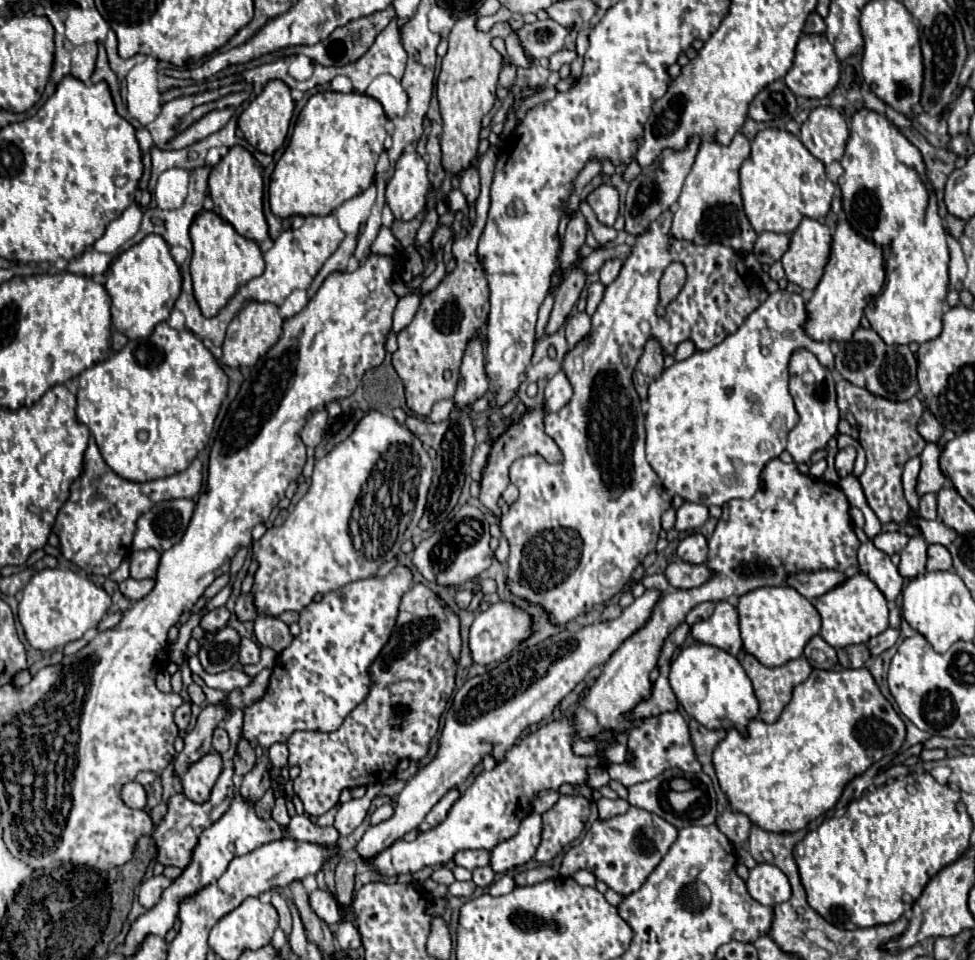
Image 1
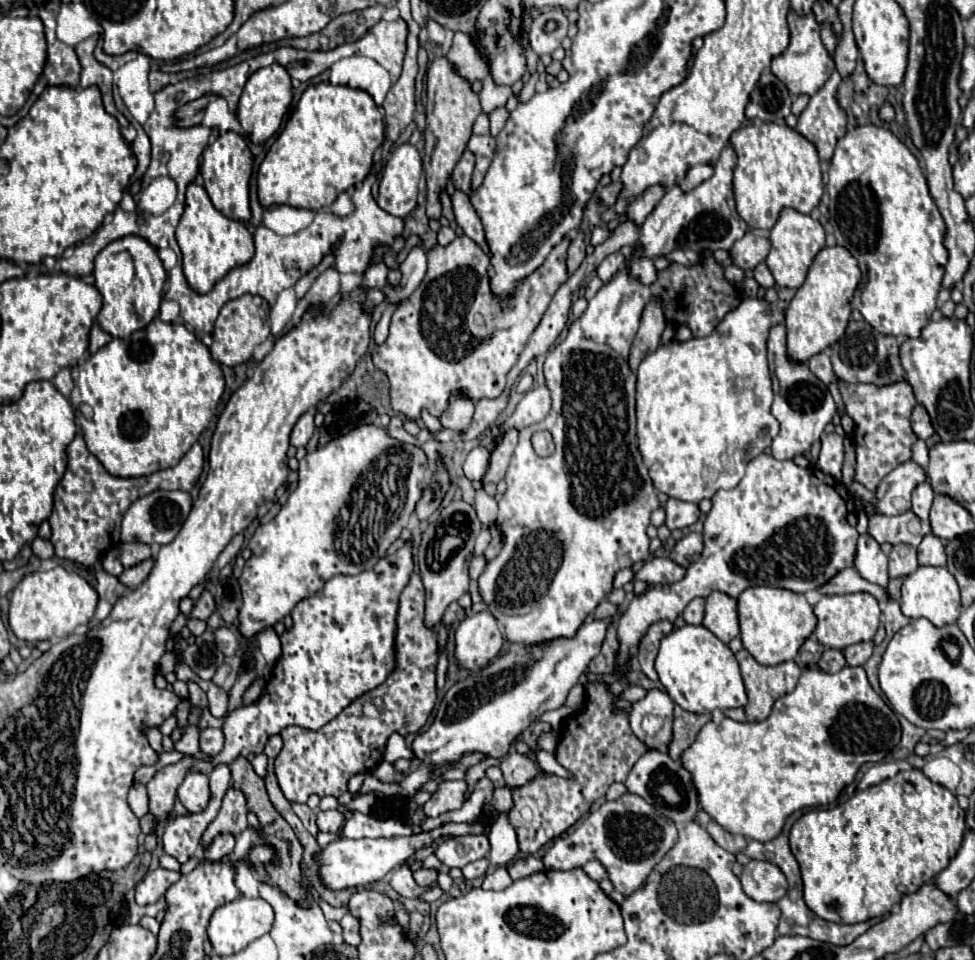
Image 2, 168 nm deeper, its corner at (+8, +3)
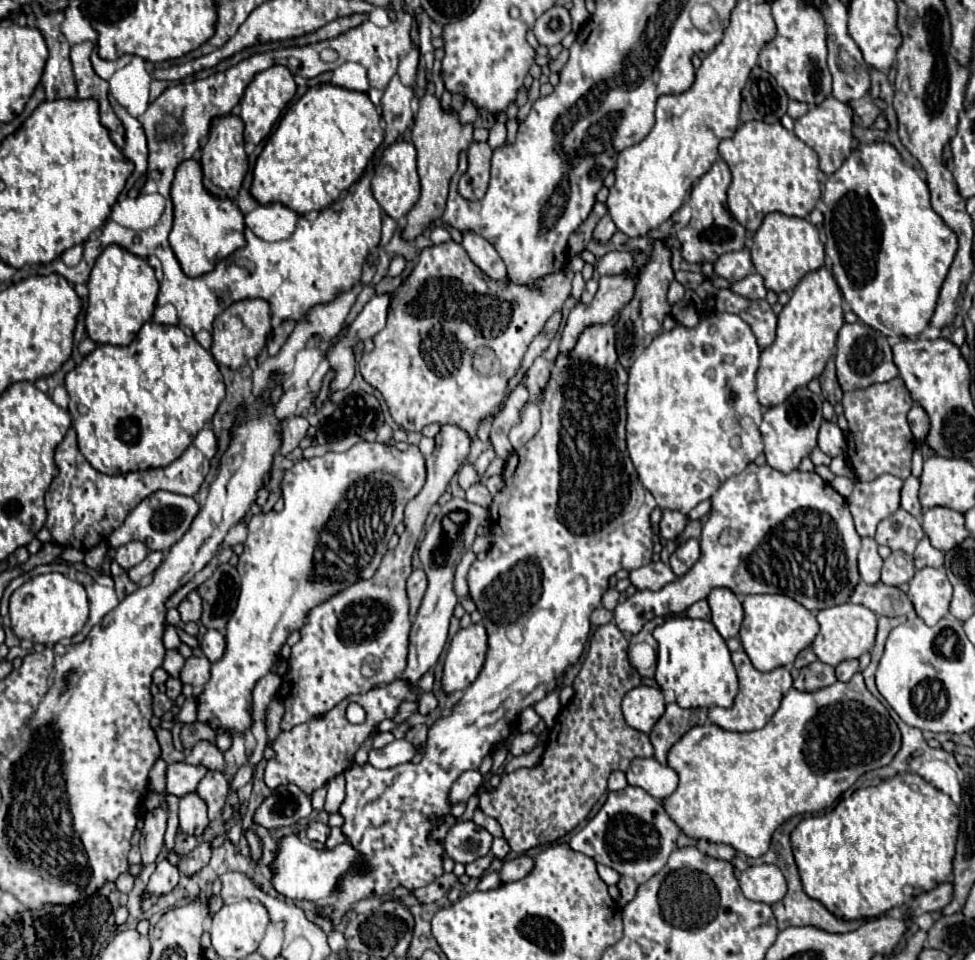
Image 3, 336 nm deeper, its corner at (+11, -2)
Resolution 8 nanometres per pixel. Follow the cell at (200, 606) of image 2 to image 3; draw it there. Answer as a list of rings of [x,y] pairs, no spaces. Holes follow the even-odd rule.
[[[191,592],[181,604],[179,604],[179,612],[181,612],[181,620],[183,622],[199,622],[201,614],[203,614],[203,606],[201,606],[201,596],[197,592]]]

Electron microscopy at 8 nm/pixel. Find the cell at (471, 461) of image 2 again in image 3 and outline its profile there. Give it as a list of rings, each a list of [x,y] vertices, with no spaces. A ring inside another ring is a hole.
[[[465,462],[465,464],[459,468],[457,476],[459,476],[459,486],[461,486],[463,490],[467,490],[469,486],[473,486],[473,484],[479,480],[475,466],[473,466],[473,464],[469,464],[469,462]]]

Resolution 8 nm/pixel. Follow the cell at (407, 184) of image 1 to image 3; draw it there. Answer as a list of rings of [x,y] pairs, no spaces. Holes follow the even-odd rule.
[[[399,140],[399,142],[391,144],[389,148],[385,148],[383,158],[381,158],[379,166],[375,168],[375,176],[371,180],[371,192],[373,192],[375,200],[379,202],[379,206],[385,210],[385,214],[391,216],[393,220],[403,218],[419,198],[419,176],[417,176],[415,160],[417,160],[415,146],[405,140]]]

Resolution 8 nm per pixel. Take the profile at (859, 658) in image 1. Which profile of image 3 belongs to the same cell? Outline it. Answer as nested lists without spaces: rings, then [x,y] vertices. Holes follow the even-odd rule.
[[[817,660],[817,662],[801,668],[799,678],[795,680],[793,686],[795,686],[797,690],[811,692],[811,690],[819,690],[819,688],[823,688],[823,686],[831,686],[835,680],[837,680],[837,678],[835,678],[835,668]]]

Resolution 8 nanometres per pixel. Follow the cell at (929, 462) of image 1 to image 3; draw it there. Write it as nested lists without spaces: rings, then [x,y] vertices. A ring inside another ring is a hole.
[[[883,474],[873,482],[855,484],[855,490],[847,502],[855,520],[855,528],[861,536],[875,536],[877,524],[897,512],[901,488],[903,480],[893,474]]]

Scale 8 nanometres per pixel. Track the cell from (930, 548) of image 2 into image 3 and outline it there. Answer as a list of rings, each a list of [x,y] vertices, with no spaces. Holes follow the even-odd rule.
[[[927,536],[917,544],[917,548],[913,552],[913,558],[915,558],[915,568],[917,570],[921,570],[925,566],[933,566],[933,568],[941,568],[943,566],[943,552],[933,548]]]

